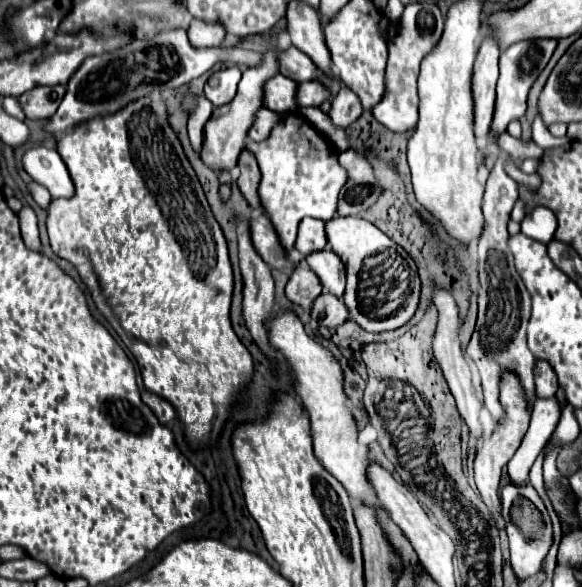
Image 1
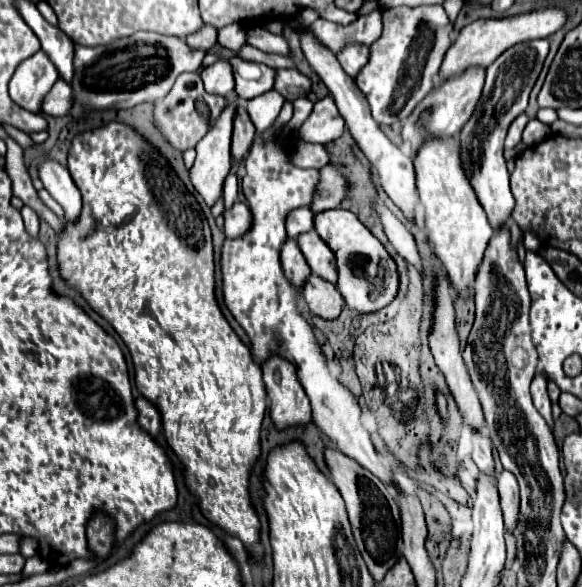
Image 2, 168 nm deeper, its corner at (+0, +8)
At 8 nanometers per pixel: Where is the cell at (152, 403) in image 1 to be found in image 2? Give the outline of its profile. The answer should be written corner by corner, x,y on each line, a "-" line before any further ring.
138,397
138,399
136,399
136,411
138,411
138,419
136,419
138,425
140,425
148,435
156,437
156,435
160,433
160,429
162,429
158,409
156,409
150,401
146,401
144,397

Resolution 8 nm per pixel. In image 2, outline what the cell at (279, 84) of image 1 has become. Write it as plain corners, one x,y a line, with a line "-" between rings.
238,55
230,59
230,65
236,81
236,93
240,99
254,99
274,87
274,69
262,63
244,61

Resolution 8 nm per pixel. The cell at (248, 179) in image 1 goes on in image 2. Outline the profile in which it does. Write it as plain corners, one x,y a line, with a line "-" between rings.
236,103
236,115
234,115
234,131
232,131
232,157
242,159
246,151
252,147
256,137
256,129
246,113
246,103

